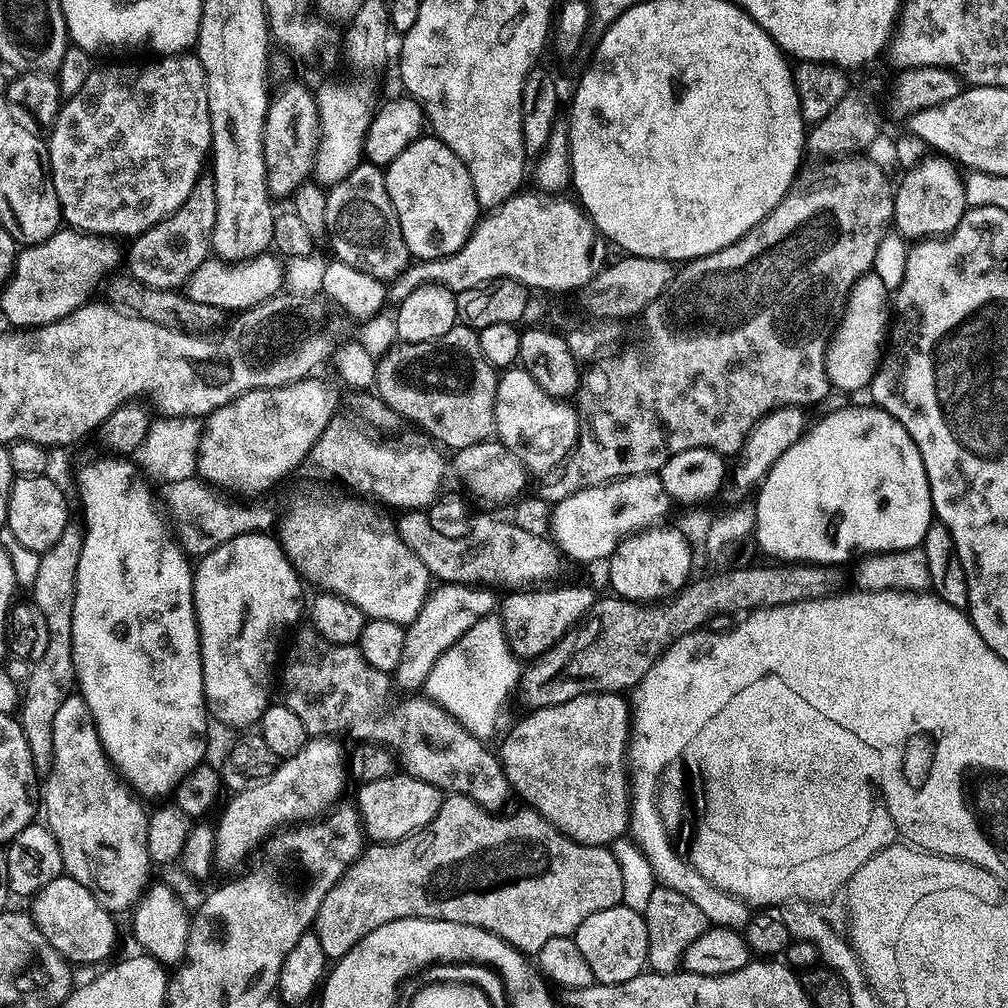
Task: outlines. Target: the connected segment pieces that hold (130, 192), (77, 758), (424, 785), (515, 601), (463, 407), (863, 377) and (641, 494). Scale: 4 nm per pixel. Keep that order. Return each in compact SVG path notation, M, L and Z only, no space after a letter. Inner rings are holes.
M181 54L156 58L153 64L112 64L109 68L97 67L86 79L85 84L73 96L67 97L61 103L60 113L56 124L47 137L48 163L52 170L52 181L60 199L62 216L68 220L73 229L93 234L109 234L117 232L120 236L135 238L142 232L148 231L160 220L172 216L190 198L190 190L198 182L205 171L206 157L212 151L212 132L210 110L207 108L207 78L202 62L196 54Z
M73 694L68 696L62 702L62 706L58 706L58 714L52 723L52 754L50 757L52 763L52 773L48 776L48 781L42 784L42 816L46 821L46 826L54 834L54 838L60 847L62 854L62 862L64 863L64 872L69 876L73 876L78 882L82 882L82 886L86 886L86 890L90 890L94 894L94 898L102 905L107 912L119 914L119 912L127 913L129 910L135 909L140 903L140 899L144 896L146 889L149 887L150 879L148 875L154 869L154 861L152 855L148 853L148 821L149 813L144 813L144 808L139 799L122 783L117 771L108 761L108 755L104 753L104 746L98 738L98 730L94 718L90 714L90 710L86 706L83 696Z
M390 774L386 778L369 779L356 796L360 823L369 841L393 844L395 840L405 840L412 833L426 827L442 806L445 793L439 788L415 774L400 775Z
M544 586L539 590L512 590L503 597L498 608L498 615L504 627L504 637L510 646L510 650L518 658L524 656L540 656L548 652L572 627L579 625L587 617L593 606L594 595L588 588L552 588L556 586Z
M457 326L442 338L417 344L397 343L376 362L375 395L388 407L394 409L405 421L413 420L425 428L445 449L457 450L482 443L493 435L496 426L496 382L497 369L482 354L477 329Z
M871 271L860 276L848 291L848 299L844 301L844 310L829 339L828 349L824 355L824 365L828 375L828 383L833 389L841 388L844 392L856 392L859 388L867 389L872 379L876 377L876 370L880 366L882 353L886 348L886 333L890 328L890 289L882 286L882 278Z
M659 475L624 476L608 484L583 488L559 500L550 512L550 536L569 561L581 560L584 564L591 560L604 562L627 536L663 521L660 519L668 507L670 501Z

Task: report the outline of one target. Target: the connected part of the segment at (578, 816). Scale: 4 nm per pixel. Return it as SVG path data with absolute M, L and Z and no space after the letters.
M591 692L570 702L529 711L508 732L498 747L498 759L504 767L513 793L525 800L531 811L550 822L563 836L579 844L603 848L628 832L630 776L626 771L630 704L619 692Z

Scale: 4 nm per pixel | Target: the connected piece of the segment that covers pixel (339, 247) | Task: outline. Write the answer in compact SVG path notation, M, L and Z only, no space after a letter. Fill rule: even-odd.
M362 162L354 171L349 174L349 176L343 180L342 182L338 182L337 184L331 185L327 189L328 193L328 205L326 206L326 222L328 223L330 229L330 240L332 236L332 248L334 251L335 259L341 260L342 262L346 262L350 266L354 266L358 270L362 270L366 274L370 274L374 278L378 278L379 280L385 282L392 282L396 280L397 277L403 275L406 268L408 268L410 264L410 257L408 254L408 247L406 246L406 242L402 238L402 230L400 229L400 223L398 222L398 214L394 210L394 206L390 202L390 194L386 190L386 182L384 181L385 169L383 167L377 166L375 164L370 164L367 162Z

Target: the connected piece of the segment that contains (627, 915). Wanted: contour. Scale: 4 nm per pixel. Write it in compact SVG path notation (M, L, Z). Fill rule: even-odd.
M623 906L590 914L574 933L578 950L590 966L597 984L621 984L645 971L648 963L648 935L643 915Z

